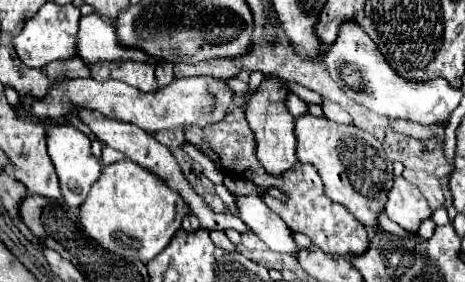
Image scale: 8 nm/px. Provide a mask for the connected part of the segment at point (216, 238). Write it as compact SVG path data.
M211 230L209 234L211 234L211 240L215 242L215 246L219 246L219 248L223 248L223 250L229 250L229 252L235 250L235 246L229 242L229 238L225 236L225 232L221 232L221 230Z

